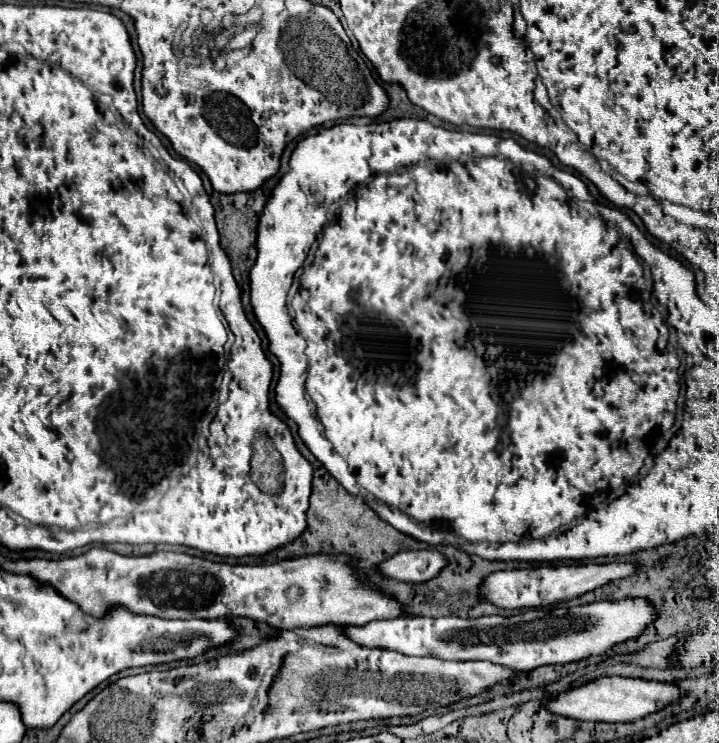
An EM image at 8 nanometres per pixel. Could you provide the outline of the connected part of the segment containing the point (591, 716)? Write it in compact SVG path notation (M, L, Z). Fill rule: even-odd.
M604 676L588 682L586 686L568 690L564 694L558 694L552 702L548 702L548 708L552 712L562 716L572 716L576 720L592 720L592 722L634 722L640 718L646 718L654 712L664 710L668 704L680 702L684 696L682 688L676 684L662 684L662 682L650 682L650 680L638 680L638 678L620 678L620 676Z

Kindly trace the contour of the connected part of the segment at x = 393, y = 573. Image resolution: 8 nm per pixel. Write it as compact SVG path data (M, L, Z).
M408 550L398 552L380 564L380 570L386 576L402 582L428 582L436 578L446 566L448 558L438 550Z

